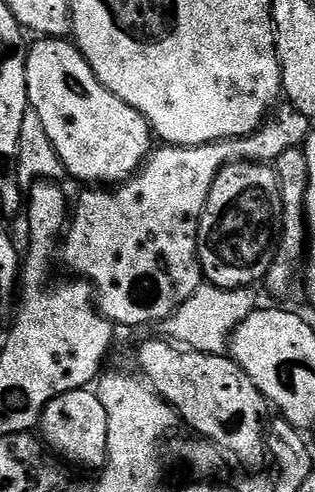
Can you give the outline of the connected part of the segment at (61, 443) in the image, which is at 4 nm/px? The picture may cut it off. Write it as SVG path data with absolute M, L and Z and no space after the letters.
M92 389L67 392L63 396L51 400L51 404L45 406L41 417L39 434L44 445L58 459L64 460L66 463L74 462L77 466L90 466L94 472L97 472L109 460L107 408L103 408L103 404L97 399L96 393Z

